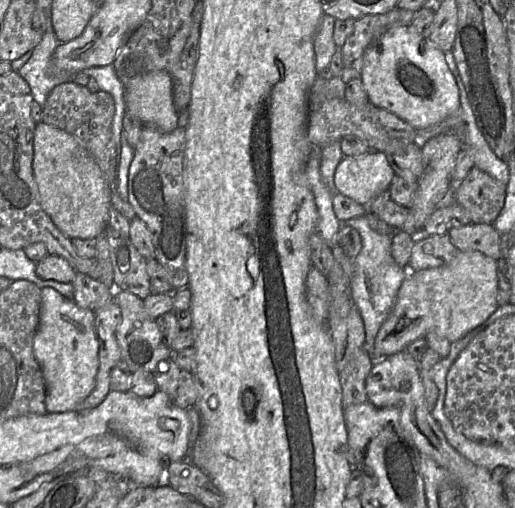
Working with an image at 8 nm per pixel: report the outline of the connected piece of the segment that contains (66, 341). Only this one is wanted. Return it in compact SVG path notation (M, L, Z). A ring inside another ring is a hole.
M51 287L41 288L39 324L33 338L33 353L38 361L46 385L45 407L47 413L63 413L77 410L79 405L94 389L98 371L99 342L95 334L95 313L79 307L74 300L61 295Z

